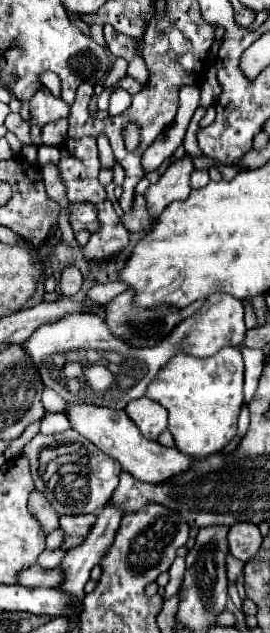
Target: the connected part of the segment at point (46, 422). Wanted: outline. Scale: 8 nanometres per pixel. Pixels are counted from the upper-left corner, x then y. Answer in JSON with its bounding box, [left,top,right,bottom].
[41,411,69,435]

